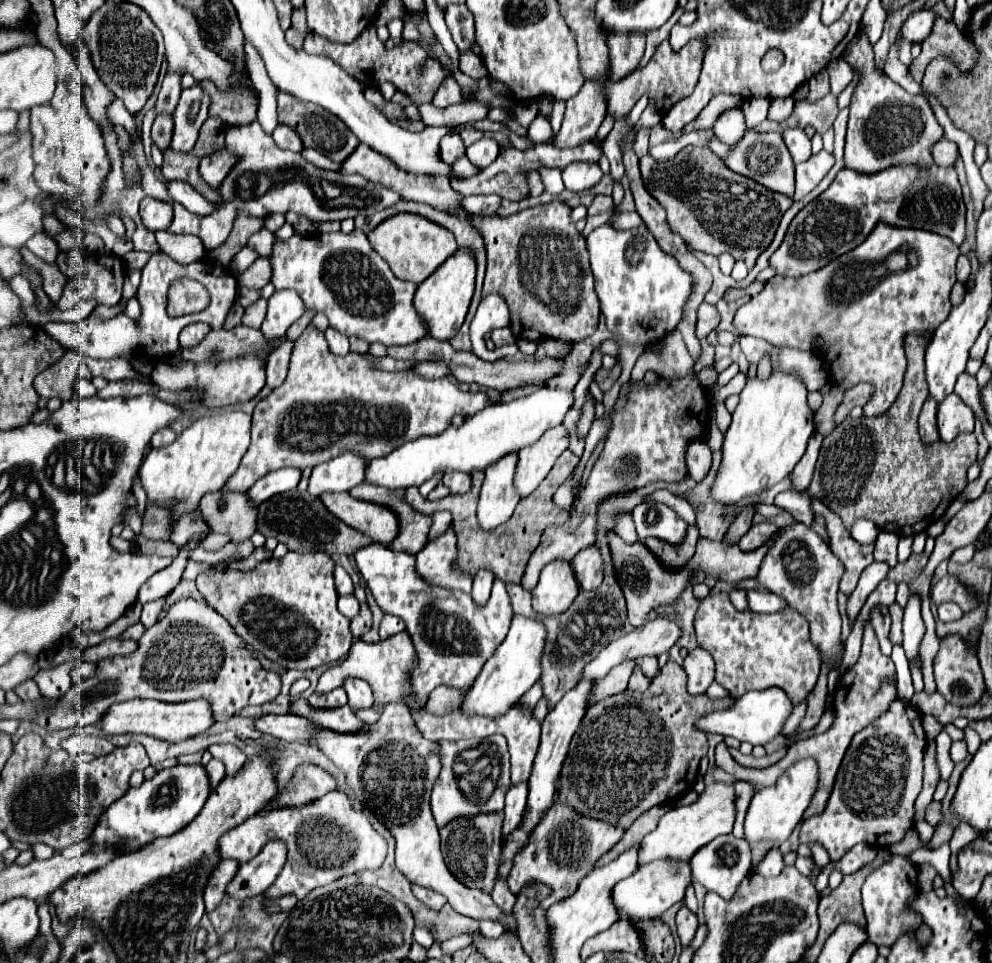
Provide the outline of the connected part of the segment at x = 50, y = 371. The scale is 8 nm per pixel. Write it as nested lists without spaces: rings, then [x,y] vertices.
[[[66,349],[64,357],[54,363],[54,367],[48,367],[34,379],[34,387],[40,393],[40,397],[60,397],[62,401],[68,401],[74,395],[74,381],[80,367],[80,355],[74,349]]]

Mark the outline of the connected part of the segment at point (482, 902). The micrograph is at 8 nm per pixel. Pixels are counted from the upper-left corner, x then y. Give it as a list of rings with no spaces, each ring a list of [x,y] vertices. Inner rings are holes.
[[[390,703],[380,713],[378,721],[362,723],[362,731],[350,735],[336,733],[326,727],[316,729],[312,727],[310,719],[290,713],[262,715],[256,719],[256,727],[288,743],[316,743],[320,751],[344,771],[346,783],[354,791],[356,799],[370,809],[396,839],[396,867],[408,877],[410,883],[436,889],[462,915],[470,915],[474,919],[498,919],[506,925],[506,929],[516,929],[512,913],[502,913],[488,893],[458,883],[458,879],[454,879],[444,865],[438,827],[430,811],[430,791],[442,767],[438,755],[440,747],[436,741],[424,739],[412,719],[414,717],[408,705]]]

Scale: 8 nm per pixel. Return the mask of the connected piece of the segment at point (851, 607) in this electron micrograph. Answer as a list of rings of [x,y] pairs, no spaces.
[[[876,561],[864,569],[864,573],[862,573],[862,577],[858,581],[858,587],[854,589],[854,593],[850,595],[850,601],[848,601],[848,617],[850,619],[854,619],[860,613],[866,597],[886,577],[886,573],[888,573],[888,567],[884,563],[876,563]]]

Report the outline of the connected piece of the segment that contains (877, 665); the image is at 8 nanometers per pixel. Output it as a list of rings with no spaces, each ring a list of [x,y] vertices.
[[[864,623],[864,637],[862,637],[862,651],[860,651],[860,657],[856,661],[856,665],[852,665],[846,673],[840,675],[838,679],[838,687],[834,691],[834,723],[830,725],[830,729],[826,733],[820,733],[820,735],[812,735],[808,739],[800,739],[796,741],[794,745],[790,745],[786,757],[770,767],[764,767],[764,769],[750,769],[750,767],[742,767],[740,763],[736,763],[732,759],[732,755],[728,753],[728,747],[726,743],[718,743],[716,745],[716,765],[722,767],[726,773],[734,775],[736,779],[742,779],[742,781],[748,781],[756,787],[768,787],[768,785],[774,785],[776,779],[788,769],[792,767],[796,761],[800,759],[806,759],[806,757],[812,757],[816,763],[818,763],[818,791],[814,793],[814,799],[810,803],[810,807],[806,809],[804,813],[804,819],[808,819],[810,815],[816,815],[824,809],[828,797],[830,797],[830,791],[832,791],[832,785],[834,785],[834,777],[836,777],[836,771],[840,767],[842,757],[844,757],[852,737],[862,731],[864,727],[868,727],[874,719],[878,719],[884,711],[888,711],[890,703],[894,699],[898,699],[898,689],[896,689],[896,683],[892,681],[896,677],[896,669],[894,669],[894,663],[890,657],[882,655],[880,651],[880,645],[878,645],[878,639],[874,635],[874,629],[870,623]]]

